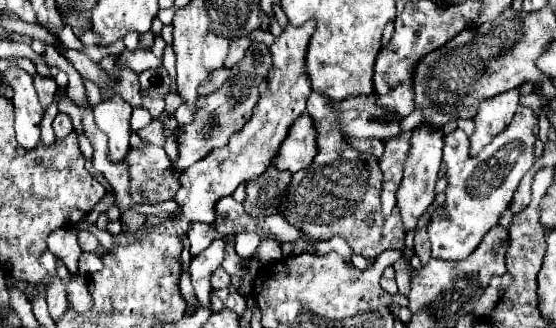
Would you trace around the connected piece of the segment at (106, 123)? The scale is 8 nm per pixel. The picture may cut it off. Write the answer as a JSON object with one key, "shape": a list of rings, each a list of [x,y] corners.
{"shape":[[[112,95],[110,99],[104,99],[94,107],[96,125],[102,133],[108,135],[112,161],[124,159],[130,149],[128,145],[128,137],[132,131],[130,113],[132,113],[132,107],[120,95]]]}

